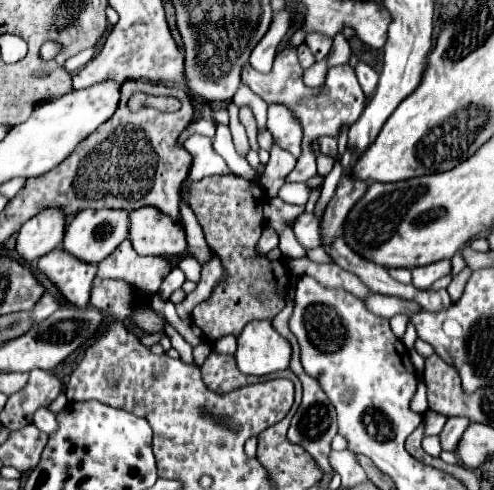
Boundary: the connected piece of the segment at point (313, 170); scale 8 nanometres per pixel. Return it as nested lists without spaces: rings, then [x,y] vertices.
[[[287,45],[277,53],[270,73],[263,75],[255,71],[251,65],[245,65],[241,71],[241,81],[257,93],[267,103],[283,103],[287,105],[295,117],[303,125],[303,153],[295,165],[295,169],[287,175],[287,181],[307,181],[309,177],[317,175],[317,163],[309,149],[309,143],[317,137],[339,137],[343,127],[351,127],[365,109],[365,93],[355,77],[355,71],[349,65],[329,68],[325,83],[320,88],[309,88],[303,83],[303,69],[299,65],[297,47]]]

